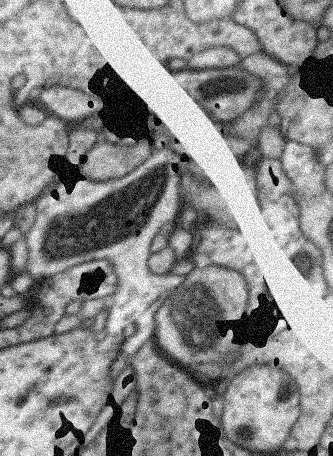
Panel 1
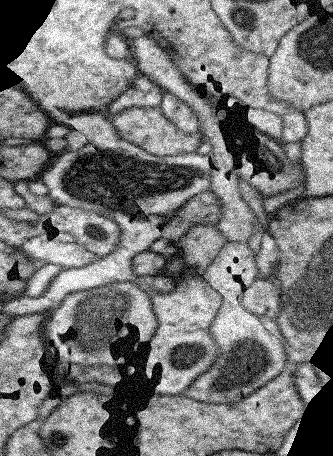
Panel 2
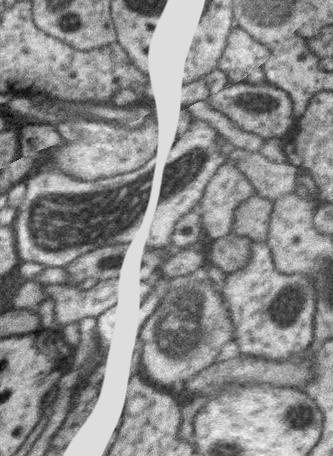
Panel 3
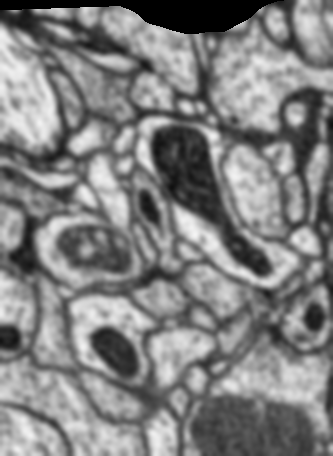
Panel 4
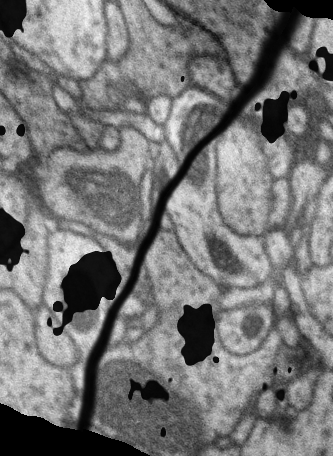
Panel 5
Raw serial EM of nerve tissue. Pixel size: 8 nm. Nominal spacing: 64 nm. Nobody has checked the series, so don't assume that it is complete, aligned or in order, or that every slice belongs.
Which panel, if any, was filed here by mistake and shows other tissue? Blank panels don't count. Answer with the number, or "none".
none

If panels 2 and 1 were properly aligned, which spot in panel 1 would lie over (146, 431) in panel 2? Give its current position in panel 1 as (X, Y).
(297, 369)

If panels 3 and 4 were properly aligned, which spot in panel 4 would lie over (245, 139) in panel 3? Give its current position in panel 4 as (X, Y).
(276, 300)

